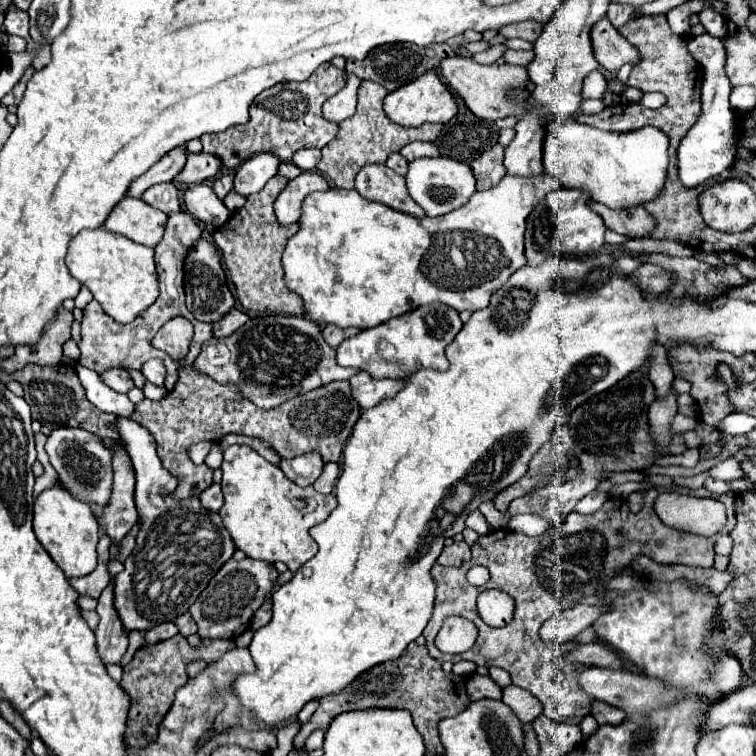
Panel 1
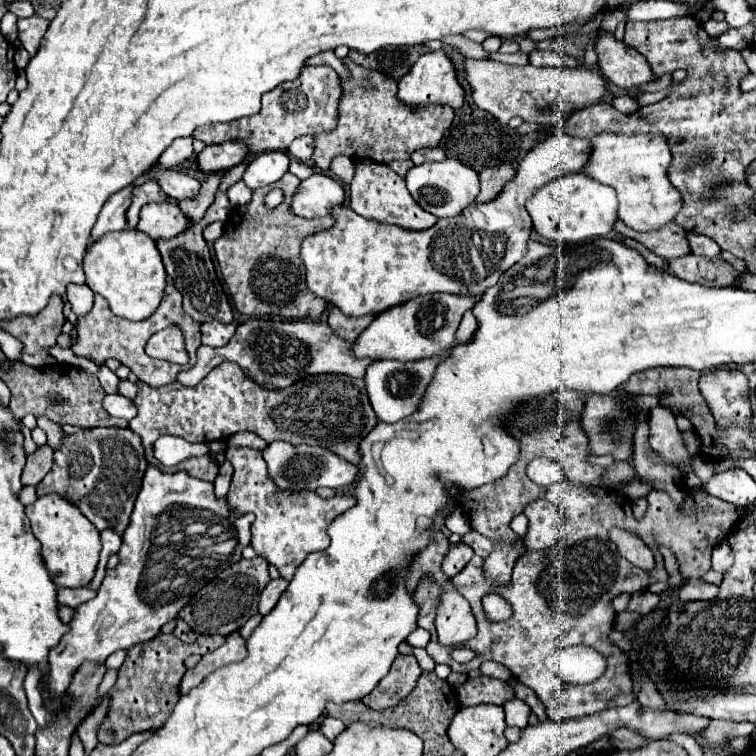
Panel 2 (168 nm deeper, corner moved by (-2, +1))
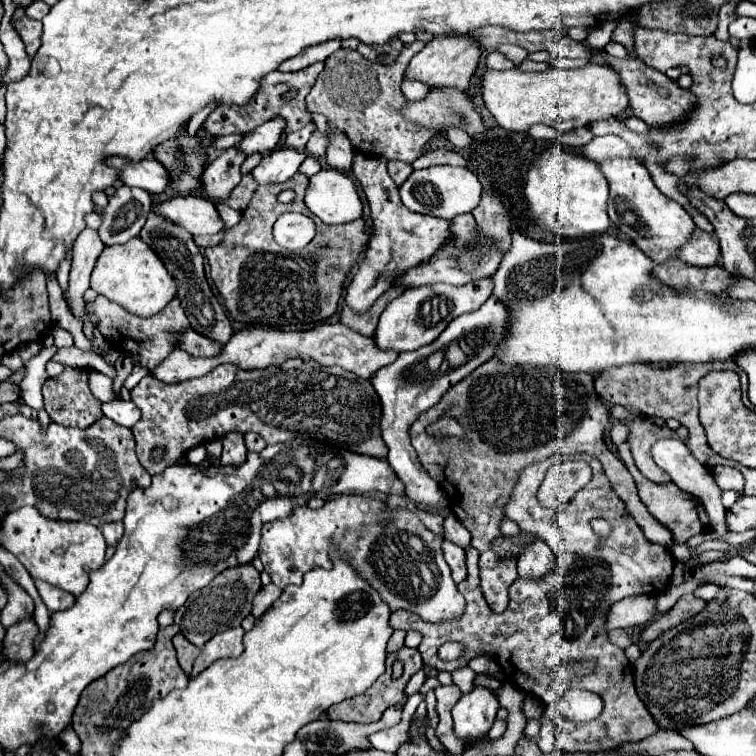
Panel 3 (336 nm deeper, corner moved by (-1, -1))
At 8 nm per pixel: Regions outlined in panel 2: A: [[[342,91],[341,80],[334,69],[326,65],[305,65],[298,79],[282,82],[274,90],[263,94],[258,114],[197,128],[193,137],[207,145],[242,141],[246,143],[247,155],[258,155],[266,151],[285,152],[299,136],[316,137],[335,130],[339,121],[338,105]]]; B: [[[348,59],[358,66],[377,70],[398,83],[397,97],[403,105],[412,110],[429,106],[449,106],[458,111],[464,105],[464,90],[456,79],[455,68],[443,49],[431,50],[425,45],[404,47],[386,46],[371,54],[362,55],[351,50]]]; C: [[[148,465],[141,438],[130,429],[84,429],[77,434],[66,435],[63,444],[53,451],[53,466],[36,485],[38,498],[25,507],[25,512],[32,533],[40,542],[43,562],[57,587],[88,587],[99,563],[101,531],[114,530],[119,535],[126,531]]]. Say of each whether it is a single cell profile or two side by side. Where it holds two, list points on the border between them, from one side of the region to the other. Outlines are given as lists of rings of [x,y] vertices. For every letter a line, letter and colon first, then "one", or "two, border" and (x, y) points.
A: one
B: two, border (433, 51), (424, 53), (398, 83)
C: two, border (38, 497), (45, 493), (53, 492), (66, 498), (100, 531)

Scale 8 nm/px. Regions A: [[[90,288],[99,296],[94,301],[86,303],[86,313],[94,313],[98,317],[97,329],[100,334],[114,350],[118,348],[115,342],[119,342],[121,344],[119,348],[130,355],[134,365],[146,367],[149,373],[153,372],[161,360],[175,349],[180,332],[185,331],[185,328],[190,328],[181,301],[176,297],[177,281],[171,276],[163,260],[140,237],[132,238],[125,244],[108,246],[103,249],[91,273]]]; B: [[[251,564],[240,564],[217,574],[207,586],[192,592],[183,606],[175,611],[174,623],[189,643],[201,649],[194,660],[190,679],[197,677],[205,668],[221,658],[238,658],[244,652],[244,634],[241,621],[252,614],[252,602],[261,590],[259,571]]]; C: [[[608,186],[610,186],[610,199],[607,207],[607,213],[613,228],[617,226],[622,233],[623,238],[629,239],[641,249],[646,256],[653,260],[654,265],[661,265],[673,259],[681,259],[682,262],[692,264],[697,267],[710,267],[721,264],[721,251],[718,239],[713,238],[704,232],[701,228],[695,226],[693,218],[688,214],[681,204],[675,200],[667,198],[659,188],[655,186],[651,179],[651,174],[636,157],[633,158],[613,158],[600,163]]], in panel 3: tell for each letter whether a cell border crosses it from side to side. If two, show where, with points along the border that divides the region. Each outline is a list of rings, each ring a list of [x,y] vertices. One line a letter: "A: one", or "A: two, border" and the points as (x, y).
A: two, border (99, 295), (118, 303), (133, 314), (145, 317), (155, 313), (176, 297)
B: two, border (240, 627), (227, 627), (219, 631), (201, 649)
C: two, border (696, 227), (688, 240), (679, 249), (677, 253), (679, 257)

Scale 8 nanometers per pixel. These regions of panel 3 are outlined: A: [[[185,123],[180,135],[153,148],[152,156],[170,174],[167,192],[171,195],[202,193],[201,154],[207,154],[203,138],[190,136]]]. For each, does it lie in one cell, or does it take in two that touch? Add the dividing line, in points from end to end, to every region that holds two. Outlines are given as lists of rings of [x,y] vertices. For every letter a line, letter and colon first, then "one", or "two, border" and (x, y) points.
A: one

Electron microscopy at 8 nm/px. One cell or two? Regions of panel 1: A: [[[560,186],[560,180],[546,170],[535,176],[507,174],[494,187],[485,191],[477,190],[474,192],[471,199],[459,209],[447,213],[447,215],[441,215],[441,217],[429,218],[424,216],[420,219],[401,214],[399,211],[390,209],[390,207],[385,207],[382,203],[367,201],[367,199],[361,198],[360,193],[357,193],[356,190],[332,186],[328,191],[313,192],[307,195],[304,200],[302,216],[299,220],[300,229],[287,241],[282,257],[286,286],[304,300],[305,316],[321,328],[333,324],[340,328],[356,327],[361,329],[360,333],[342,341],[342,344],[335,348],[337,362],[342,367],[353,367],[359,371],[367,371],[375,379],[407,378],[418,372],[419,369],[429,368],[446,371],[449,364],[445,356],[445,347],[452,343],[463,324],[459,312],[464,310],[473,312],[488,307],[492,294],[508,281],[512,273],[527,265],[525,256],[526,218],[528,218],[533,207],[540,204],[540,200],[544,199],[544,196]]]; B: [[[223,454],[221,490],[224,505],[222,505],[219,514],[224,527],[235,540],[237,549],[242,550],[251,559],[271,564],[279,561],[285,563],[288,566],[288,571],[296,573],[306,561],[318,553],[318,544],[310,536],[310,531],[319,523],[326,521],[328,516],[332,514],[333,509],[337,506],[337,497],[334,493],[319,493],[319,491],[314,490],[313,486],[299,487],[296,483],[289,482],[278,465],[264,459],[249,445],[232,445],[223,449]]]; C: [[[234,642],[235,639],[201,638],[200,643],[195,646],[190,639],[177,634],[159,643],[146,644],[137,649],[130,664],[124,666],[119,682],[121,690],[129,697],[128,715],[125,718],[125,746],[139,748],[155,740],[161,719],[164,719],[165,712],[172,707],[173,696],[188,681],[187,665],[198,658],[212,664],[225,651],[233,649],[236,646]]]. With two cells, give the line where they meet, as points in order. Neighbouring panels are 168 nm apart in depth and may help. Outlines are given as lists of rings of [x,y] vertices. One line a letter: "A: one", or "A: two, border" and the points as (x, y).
A: two, border (458, 312), (451, 306), (433, 301), (361, 330)
B: one
C: one

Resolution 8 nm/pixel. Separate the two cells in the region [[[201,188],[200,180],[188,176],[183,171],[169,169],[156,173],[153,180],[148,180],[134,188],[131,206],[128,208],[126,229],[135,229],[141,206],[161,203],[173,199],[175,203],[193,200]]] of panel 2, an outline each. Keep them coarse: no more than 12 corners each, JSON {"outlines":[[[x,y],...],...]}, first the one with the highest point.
{"outlines":[[[183,171],[156,173],[155,182],[175,203],[193,200],[200,180]],[[148,180],[134,188],[126,229],[135,229],[141,206],[169,201],[162,187]]]}

